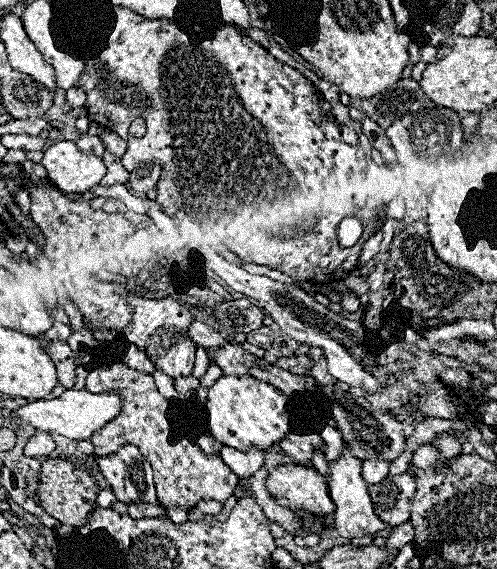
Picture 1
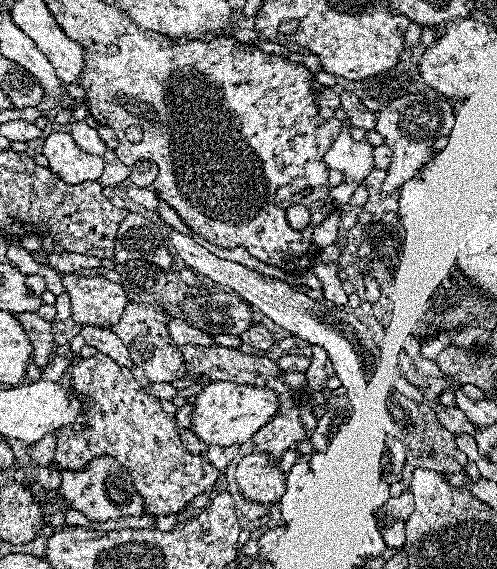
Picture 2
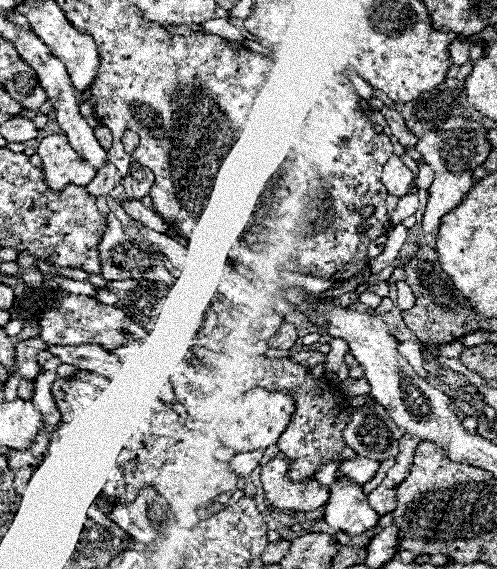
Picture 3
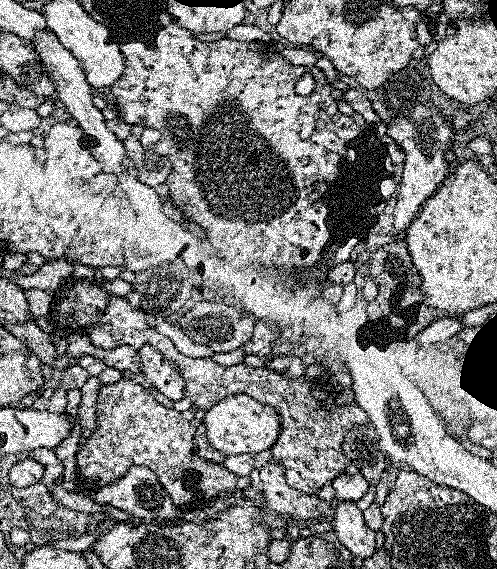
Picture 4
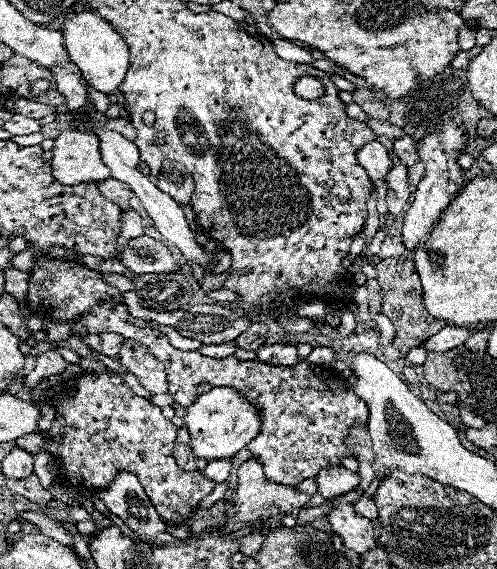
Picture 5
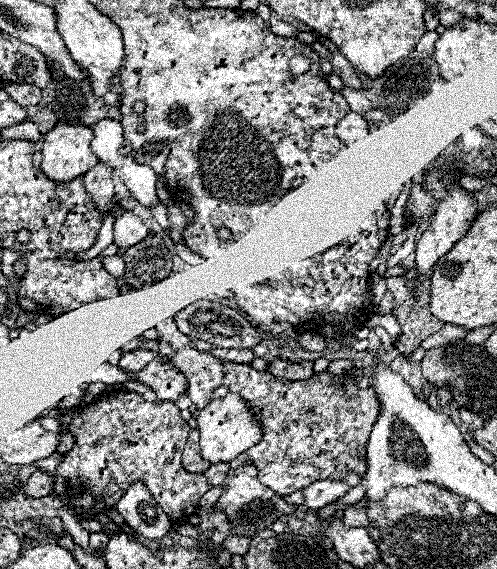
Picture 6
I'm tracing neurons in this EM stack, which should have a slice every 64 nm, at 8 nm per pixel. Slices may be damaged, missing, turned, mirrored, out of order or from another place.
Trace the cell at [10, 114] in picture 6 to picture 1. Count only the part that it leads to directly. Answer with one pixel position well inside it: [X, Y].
[15, 142]

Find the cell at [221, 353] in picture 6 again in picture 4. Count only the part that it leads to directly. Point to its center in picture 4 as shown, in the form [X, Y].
[231, 358]

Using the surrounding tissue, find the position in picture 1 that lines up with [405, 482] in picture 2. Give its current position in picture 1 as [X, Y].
[405, 458]

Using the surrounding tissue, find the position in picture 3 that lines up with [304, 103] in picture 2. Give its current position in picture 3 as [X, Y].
[354, 119]

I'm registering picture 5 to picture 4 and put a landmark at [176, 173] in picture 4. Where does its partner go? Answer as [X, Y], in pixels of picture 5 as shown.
[197, 188]

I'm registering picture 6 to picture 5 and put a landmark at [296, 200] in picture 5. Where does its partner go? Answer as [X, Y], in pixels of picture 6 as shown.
[266, 170]

